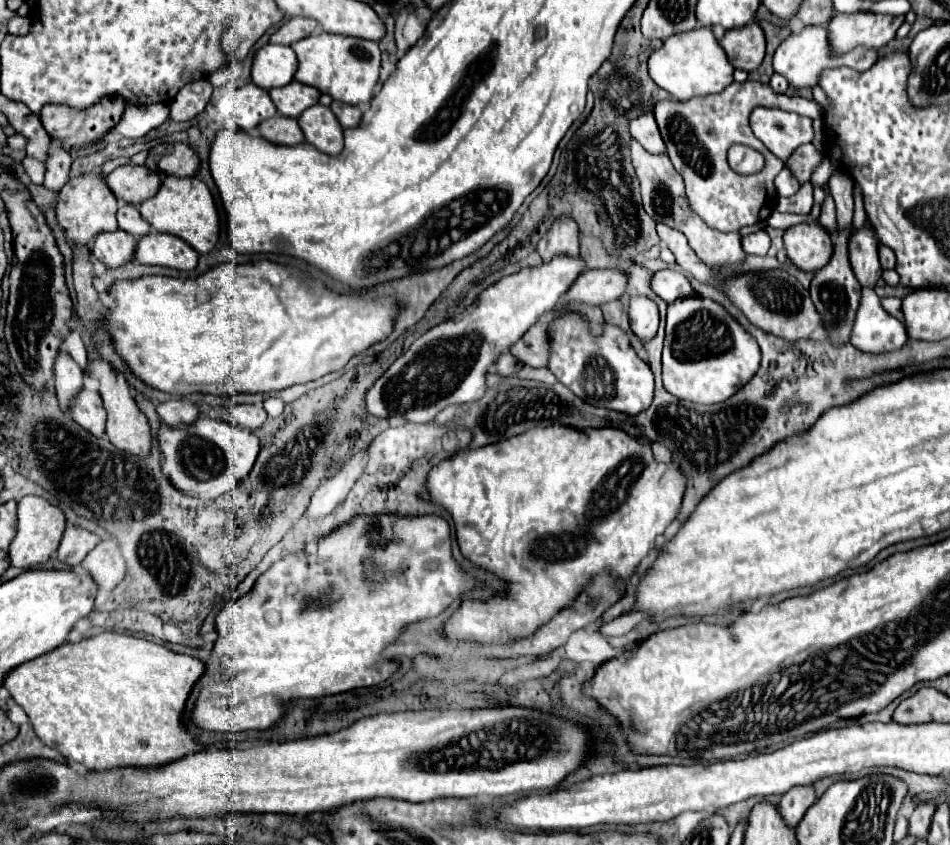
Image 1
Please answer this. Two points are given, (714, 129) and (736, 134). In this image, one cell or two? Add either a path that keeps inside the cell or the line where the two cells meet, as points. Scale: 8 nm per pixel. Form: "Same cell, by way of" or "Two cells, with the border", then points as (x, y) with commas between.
Same cell, by way of (729, 124)

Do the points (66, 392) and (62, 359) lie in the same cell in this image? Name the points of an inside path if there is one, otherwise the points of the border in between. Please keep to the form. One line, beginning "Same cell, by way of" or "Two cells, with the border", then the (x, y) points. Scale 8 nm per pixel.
Same cell, by way of (67, 376)

